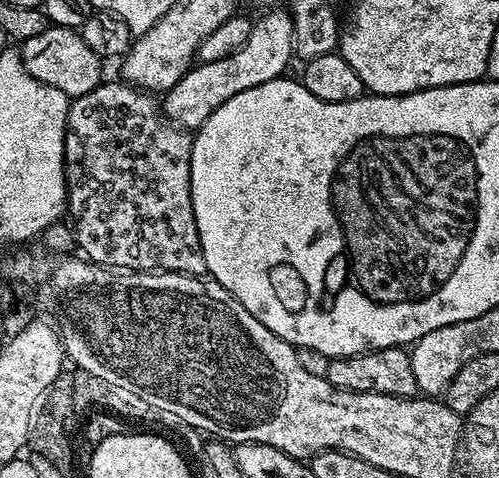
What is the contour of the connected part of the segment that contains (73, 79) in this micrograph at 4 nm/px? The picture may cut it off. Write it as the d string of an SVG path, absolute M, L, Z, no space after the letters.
M47 26L44 34L36 34L36 38L21 41L20 55L22 65L40 82L48 86L56 86L66 96L71 98L88 94L96 85L103 83L102 57L96 55L84 42L81 31L73 28L56 28Z

